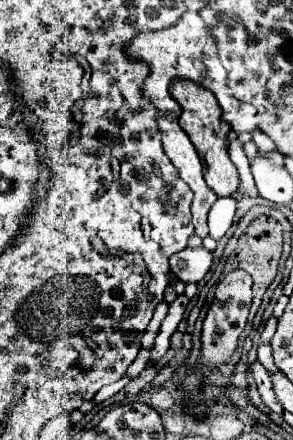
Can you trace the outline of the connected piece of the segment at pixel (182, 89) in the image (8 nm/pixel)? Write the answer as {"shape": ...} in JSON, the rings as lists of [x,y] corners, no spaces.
{"shape":[[[175,79],[169,87],[171,97],[181,105],[181,117],[179,117],[179,125],[181,129],[189,135],[191,143],[195,145],[203,165],[205,165],[205,181],[207,185],[219,195],[233,195],[237,191],[239,185],[239,177],[237,177],[237,169],[231,163],[229,155],[227,155],[227,133],[231,131],[231,127],[221,121],[221,107],[215,99],[215,95],[211,91],[207,91],[205,87],[199,87],[197,83],[191,83],[187,79]]]}

